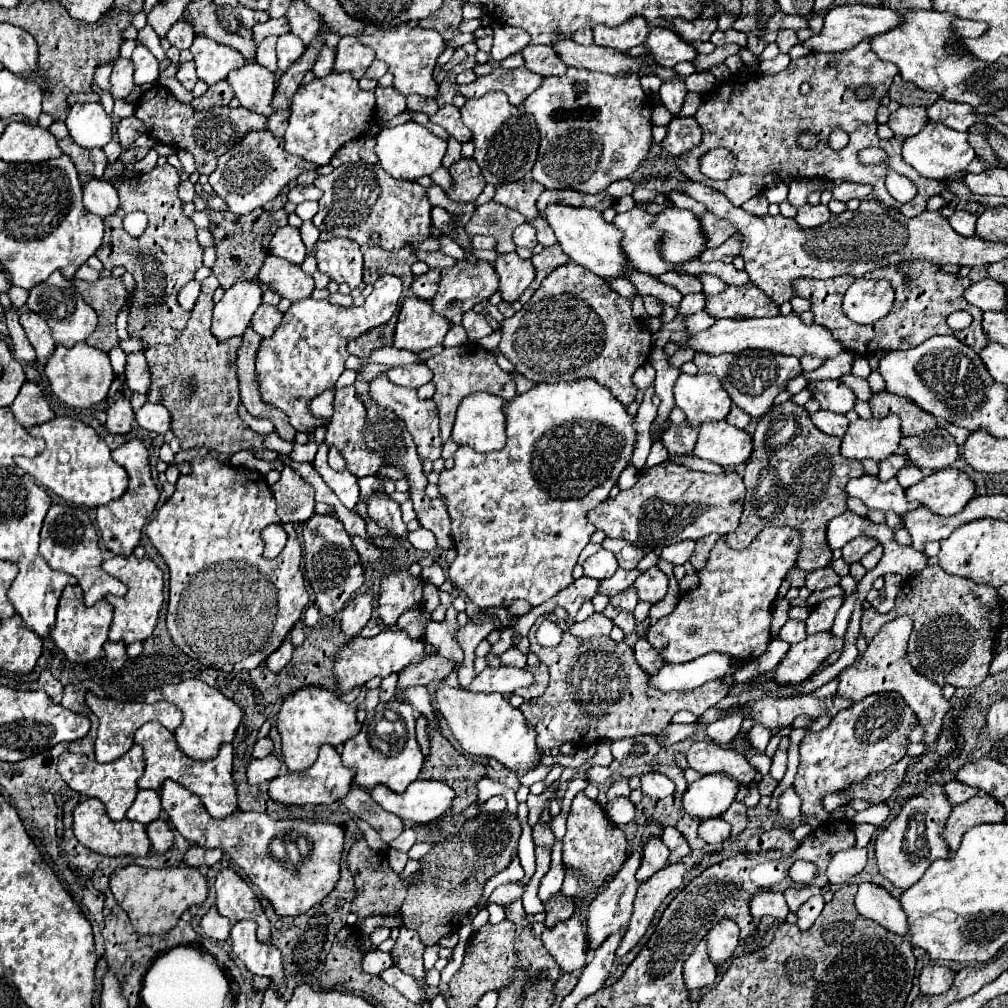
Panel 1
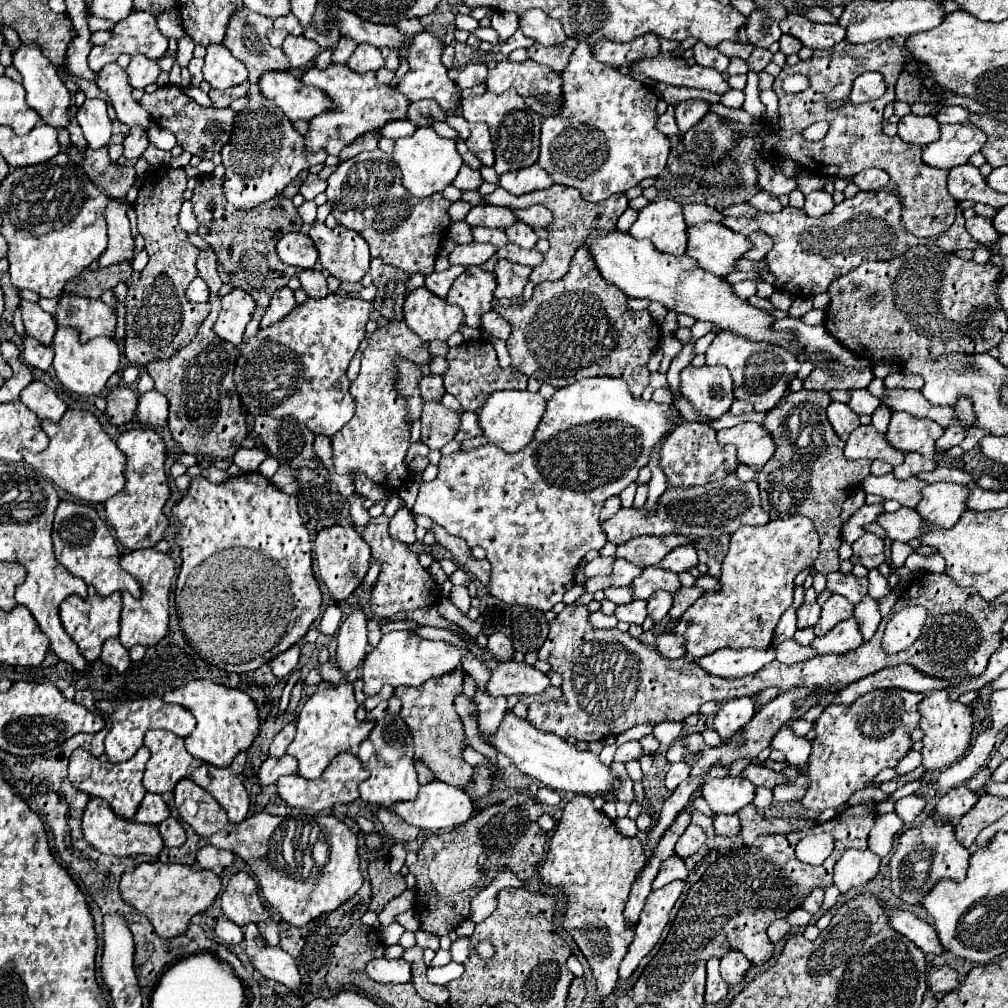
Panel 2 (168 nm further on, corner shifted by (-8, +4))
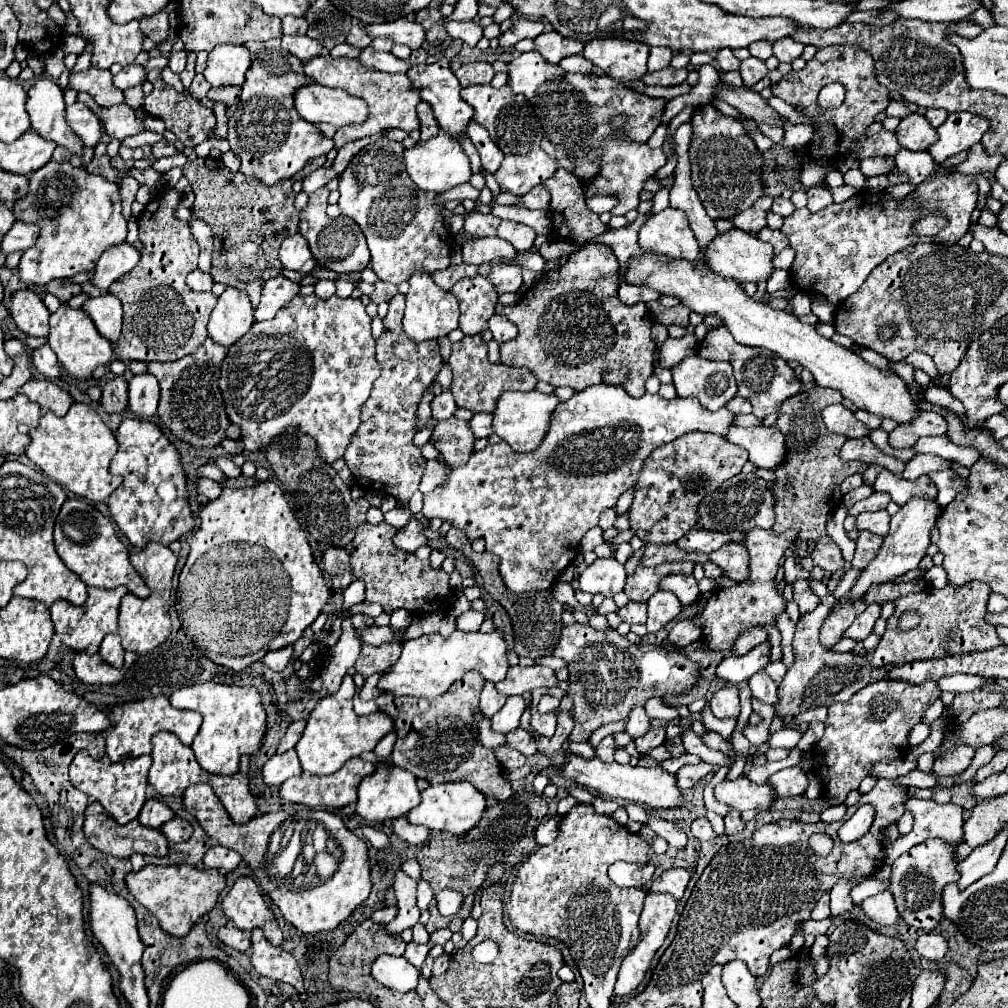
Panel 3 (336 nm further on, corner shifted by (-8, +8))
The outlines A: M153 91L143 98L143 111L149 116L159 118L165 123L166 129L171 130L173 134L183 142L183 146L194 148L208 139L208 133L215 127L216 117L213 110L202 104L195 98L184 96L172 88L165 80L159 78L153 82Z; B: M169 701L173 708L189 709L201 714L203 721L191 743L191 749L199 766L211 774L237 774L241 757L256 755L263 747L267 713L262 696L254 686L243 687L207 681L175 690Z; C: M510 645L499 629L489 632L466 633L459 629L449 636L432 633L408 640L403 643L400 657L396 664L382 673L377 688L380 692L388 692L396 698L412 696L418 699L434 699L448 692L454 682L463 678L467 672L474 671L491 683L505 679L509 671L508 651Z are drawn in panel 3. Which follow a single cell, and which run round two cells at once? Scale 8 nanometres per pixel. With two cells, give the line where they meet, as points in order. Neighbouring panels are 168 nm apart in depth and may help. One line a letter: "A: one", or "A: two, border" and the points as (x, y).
A: one
B: one
C: one

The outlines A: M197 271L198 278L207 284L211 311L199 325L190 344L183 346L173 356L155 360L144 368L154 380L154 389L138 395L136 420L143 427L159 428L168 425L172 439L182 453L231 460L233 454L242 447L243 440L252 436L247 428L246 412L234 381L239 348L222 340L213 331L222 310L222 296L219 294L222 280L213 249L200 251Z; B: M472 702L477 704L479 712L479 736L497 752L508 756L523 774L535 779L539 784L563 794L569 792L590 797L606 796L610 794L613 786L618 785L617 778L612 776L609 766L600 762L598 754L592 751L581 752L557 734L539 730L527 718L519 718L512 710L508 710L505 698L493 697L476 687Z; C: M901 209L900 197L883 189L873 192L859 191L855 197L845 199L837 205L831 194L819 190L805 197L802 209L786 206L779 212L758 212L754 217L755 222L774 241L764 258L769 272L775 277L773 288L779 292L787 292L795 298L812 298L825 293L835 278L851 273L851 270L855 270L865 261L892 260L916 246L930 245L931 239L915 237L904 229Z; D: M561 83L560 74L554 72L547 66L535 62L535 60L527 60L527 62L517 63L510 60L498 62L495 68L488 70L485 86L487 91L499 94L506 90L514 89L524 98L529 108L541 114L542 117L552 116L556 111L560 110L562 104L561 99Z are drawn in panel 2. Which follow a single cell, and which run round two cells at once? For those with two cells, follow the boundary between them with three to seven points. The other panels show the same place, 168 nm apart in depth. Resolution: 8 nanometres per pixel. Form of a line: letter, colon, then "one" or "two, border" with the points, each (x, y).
A: two, border (154, 389), (167, 399), (168, 424)
B: two, border (507, 710), (492, 733), (480, 731)
C: two, border (836, 205), (817, 217), (808, 215), (802, 208)
D: one

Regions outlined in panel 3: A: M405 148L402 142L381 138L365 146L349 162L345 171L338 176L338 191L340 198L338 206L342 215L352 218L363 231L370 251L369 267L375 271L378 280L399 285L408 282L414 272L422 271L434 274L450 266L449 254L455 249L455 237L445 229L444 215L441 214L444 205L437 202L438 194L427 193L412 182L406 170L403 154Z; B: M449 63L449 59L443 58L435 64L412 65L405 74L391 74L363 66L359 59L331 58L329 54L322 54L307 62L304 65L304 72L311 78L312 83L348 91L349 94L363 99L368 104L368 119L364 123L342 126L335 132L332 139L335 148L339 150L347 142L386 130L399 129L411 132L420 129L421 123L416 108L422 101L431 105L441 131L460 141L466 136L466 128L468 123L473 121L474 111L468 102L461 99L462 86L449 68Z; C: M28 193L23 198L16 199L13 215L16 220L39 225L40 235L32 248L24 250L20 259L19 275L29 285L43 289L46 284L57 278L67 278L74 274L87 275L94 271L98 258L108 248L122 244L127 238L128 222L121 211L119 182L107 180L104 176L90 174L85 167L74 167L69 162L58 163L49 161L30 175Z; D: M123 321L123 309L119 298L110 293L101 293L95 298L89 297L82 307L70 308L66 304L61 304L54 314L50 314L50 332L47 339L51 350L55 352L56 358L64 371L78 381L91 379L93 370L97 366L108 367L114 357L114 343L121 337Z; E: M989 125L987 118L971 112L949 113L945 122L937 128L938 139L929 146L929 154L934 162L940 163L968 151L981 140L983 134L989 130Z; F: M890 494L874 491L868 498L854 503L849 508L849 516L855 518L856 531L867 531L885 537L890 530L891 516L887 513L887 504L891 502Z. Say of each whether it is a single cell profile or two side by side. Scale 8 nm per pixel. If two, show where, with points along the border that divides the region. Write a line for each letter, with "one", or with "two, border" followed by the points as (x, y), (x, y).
A: one
B: two, border (406, 72), (411, 84), (418, 91), (422, 100)
C: one
D: two, border (82, 307), (82, 310), (90, 318), (96, 330), (113, 343)
E: one
F: two, border (885, 510), (865, 510), (855, 516)

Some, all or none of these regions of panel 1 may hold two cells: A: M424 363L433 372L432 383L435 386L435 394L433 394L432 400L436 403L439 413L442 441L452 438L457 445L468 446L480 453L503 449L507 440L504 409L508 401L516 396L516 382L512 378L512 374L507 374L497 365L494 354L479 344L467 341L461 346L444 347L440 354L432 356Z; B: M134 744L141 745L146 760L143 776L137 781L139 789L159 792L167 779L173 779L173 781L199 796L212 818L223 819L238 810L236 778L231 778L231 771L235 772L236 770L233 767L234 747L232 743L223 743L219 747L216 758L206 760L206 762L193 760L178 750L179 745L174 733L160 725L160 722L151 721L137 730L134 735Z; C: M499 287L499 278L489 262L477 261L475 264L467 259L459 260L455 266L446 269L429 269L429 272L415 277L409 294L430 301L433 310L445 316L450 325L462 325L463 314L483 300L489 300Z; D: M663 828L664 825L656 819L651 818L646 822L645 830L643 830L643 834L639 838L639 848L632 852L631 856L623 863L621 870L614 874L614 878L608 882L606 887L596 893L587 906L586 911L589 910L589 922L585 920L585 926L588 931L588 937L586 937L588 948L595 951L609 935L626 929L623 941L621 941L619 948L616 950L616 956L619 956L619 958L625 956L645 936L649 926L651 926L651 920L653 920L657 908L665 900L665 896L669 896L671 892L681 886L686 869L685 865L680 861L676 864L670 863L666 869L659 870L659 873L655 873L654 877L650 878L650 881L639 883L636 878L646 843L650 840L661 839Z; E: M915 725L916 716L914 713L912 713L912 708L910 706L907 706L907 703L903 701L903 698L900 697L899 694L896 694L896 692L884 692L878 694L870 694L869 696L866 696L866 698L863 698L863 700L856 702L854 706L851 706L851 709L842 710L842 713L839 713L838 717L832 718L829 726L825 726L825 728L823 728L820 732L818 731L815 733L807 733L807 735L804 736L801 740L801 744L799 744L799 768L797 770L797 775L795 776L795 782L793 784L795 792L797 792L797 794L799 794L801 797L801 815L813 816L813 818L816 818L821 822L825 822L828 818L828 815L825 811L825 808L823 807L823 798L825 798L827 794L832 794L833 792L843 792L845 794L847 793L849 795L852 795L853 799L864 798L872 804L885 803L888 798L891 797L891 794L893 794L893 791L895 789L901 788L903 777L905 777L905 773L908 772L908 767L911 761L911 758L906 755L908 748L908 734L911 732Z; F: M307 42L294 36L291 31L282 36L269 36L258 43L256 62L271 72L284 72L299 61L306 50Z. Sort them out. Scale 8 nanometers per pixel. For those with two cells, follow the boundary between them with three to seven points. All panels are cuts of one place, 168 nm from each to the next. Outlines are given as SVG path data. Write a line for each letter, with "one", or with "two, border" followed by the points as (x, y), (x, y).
A: two, border (507, 401), (499, 395), (486, 392), (467, 395), (458, 404), (451, 437)
B: one
C: two, border (442, 269), (436, 292), (430, 301)
D: two, border (640, 883), (634, 896), (632, 914), (626, 929)
E: two, border (905, 754), (889, 767), (871, 773), (863, 781), (852, 784), (841, 791)
F: two, border (278, 37), (275, 42), (276, 67), (278, 69)

